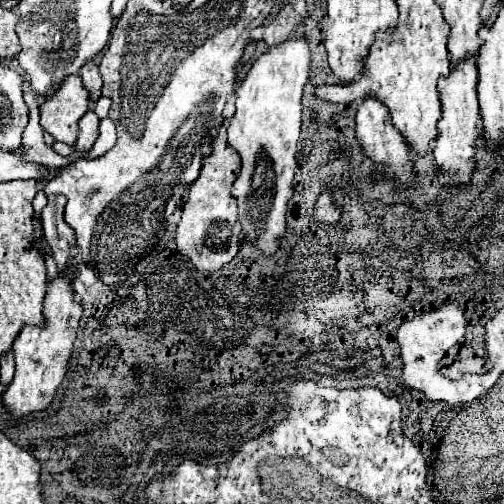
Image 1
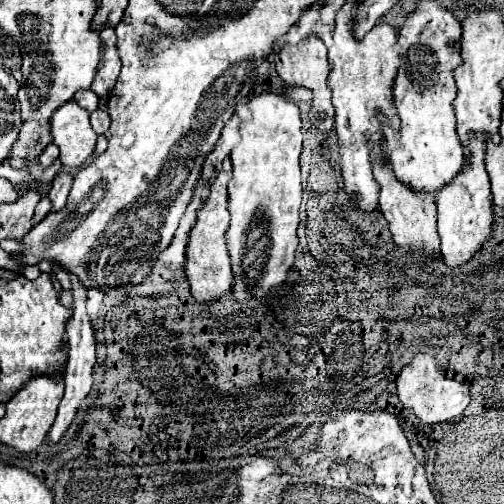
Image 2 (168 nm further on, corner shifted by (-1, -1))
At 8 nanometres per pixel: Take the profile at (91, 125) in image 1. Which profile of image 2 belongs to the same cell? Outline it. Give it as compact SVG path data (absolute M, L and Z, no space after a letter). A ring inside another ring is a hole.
M97 109L97 111L91 113L91 127L93 127L93 131L95 131L97 135L103 135L103 133L109 129L109 125L111 125L111 119L109 119L107 111Z

